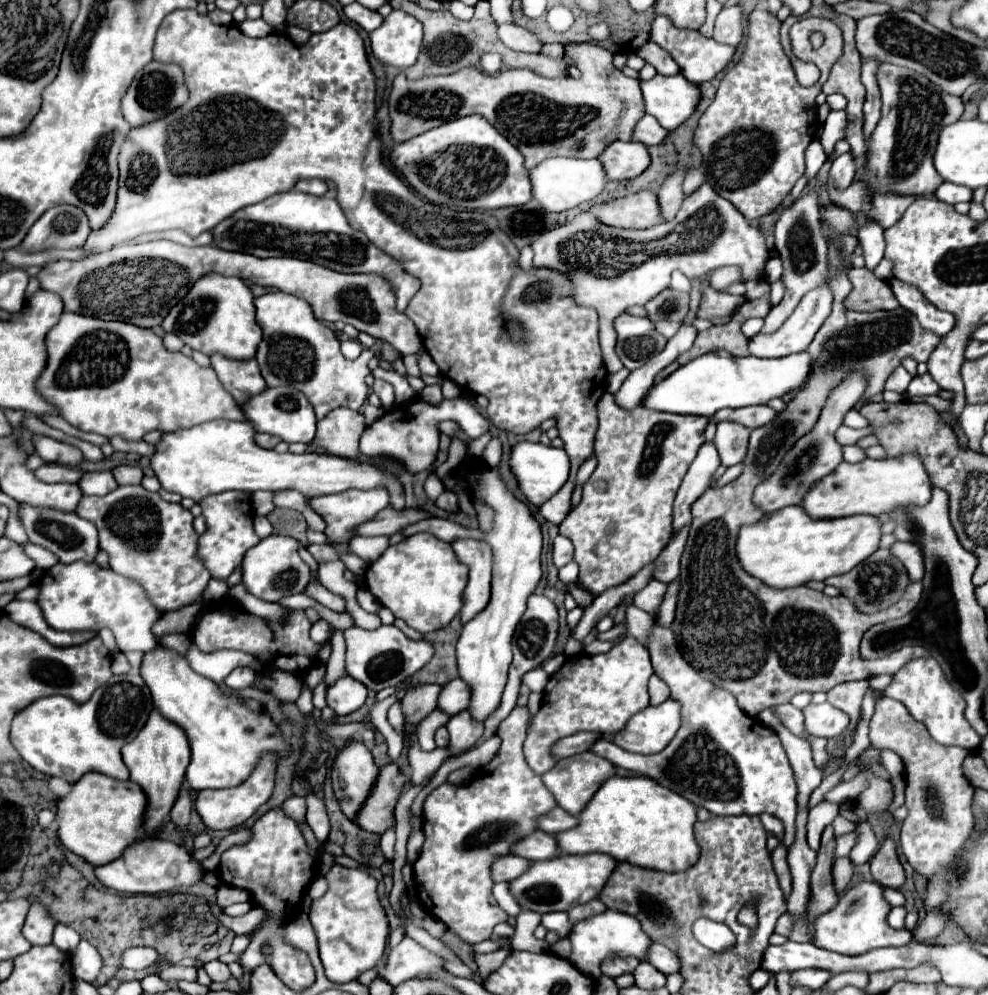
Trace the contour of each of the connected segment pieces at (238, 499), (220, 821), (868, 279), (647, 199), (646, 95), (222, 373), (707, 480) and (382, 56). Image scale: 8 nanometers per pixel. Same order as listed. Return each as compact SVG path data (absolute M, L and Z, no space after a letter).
M227 491L227 493L215 493L201 499L201 515L205 517L207 529L199 537L197 557L201 563L209 569L213 579L227 579L243 561L247 549L259 543L259 537L253 531L253 511L249 493L243 491Z
M263 753L259 765L253 769L253 773L237 787L231 789L209 789L199 791L195 799L195 809L201 815L207 829L235 829L243 825L273 793L275 785L275 771L277 771L277 755L275 753Z
M851 269L849 279L853 283L851 295L845 299L845 307L855 311L879 311L879 309L897 309L899 301L893 297L893 291L889 285L881 279L877 279L871 271L863 269Z
M637 191L613 201L595 203L587 209L601 223L621 227L621 229L649 229L663 223L661 207L657 201L657 191Z
M681 73L673 76L656 74L640 85L645 111L669 131L689 119L699 103L699 87L691 85Z
M211 355L211 365L223 383L223 387L233 395L237 405L245 405L257 393L267 389L265 379L259 373L257 361L231 361L221 355Z
M713 441L703 443L677 491L677 499L673 505L673 529L675 531L691 523L691 505L693 501L697 501L697 497L705 493L705 489L713 485L713 473L719 465L721 465L721 459L719 459L719 453Z
M393 9L381 27L369 33L371 51L383 65L407 69L417 61L421 47L421 23L405 13Z

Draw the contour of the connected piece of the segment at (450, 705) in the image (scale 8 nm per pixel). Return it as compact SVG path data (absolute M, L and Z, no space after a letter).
M453 679L447 685L443 685L439 699L437 699L437 709L447 713L449 717L465 711L469 705L469 689L461 679Z

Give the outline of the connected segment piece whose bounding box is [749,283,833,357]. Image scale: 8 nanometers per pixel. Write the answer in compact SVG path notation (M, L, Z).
M825 283L823 287L819 289L813 289L809 291L801 301L799 305L795 307L795 311L791 313L791 317L785 321L785 325L771 333L771 335L755 335L751 341L749 341L749 351L751 355L755 357L785 357L789 353L801 353L807 349L807 345L813 341L815 333L819 331L819 327L825 323L825 319L829 317L831 313L831 303L833 303L833 295L831 295L831 289L829 285Z

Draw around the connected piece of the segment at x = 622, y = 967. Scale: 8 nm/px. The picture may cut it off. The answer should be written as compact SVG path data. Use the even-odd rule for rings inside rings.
M627 957L627 959L607 959L601 963L601 971L603 975L615 979L623 973L633 973L635 967L639 965L639 961L635 957Z

